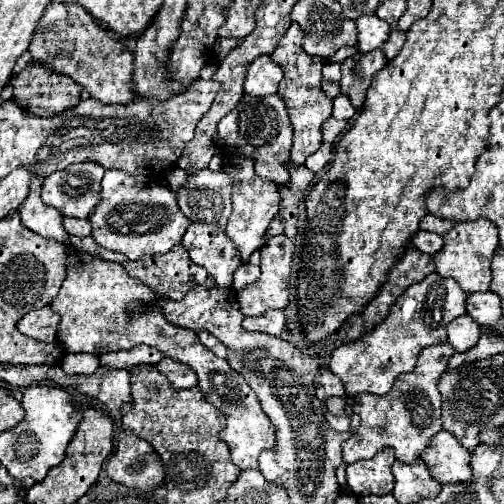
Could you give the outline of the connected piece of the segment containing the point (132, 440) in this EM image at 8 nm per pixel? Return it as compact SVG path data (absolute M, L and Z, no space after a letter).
M118 430L116 434L120 436L106 466L108 476L134 490L156 490L164 482L164 468L154 448L126 430Z

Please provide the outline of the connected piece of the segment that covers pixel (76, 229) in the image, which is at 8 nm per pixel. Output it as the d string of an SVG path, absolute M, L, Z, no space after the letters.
M64 218L64 228L70 236L90 236L92 234L92 224L88 218Z

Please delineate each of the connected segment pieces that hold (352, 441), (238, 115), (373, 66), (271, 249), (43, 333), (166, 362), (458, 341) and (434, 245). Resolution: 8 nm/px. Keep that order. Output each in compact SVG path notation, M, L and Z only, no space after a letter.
M450 344L428 346L420 352L414 372L398 376L398 380L388 394L384 394L384 396L378 396L378 394L354 396L356 404L352 410L362 418L362 424L360 424L358 432L342 444L346 464L366 460L384 448L394 448L396 458L404 464L414 464L420 458L420 452L428 446L432 436L442 430L438 382L440 382L440 376L446 370L448 358L452 354L454 354L454 350L450 348Z
M278 94L264 96L264 98L252 98L244 96L238 106L226 114L218 124L218 146L228 156L246 156L254 160L256 174L262 178L272 180L276 186L284 186L290 180L288 174L288 160L290 160L290 148L294 140L294 128L290 124L290 116L286 112L286 104L280 100Z
M376 48L374 52L368 52L368 54L346 58L340 66L342 68L342 80L340 80L342 94L350 96L352 104L360 108L366 100L366 92L368 92L372 76L384 66L386 66L386 56L382 48Z
M280 234L276 236L274 240L270 240L266 246L260 248L260 254L262 254L262 276L246 286L238 296L238 304L240 304L240 310L244 316L262 316L266 310L272 310L272 308L278 308L278 310L284 310L286 304L288 304L288 298L290 298L290 282L292 282L292 264L294 264L294 242Z
M44 306L40 310L28 312L20 322L18 330L26 336L32 336L42 342L54 342L56 340L56 330L58 330L60 318L54 314L50 306Z
M162 358L158 364L156 364L156 370L162 372L170 384L178 390L182 388L192 388L198 384L198 378L194 376L194 372L190 372L190 368L186 368L184 364L178 364L176 360L170 360L170 358Z
M460 316L448 324L448 342L456 352L470 350L480 338L480 326L470 316Z
M418 230L418 234L412 236L410 240L420 252L426 252L426 254L434 254L442 248L442 236L434 234L434 232L426 232L426 230Z

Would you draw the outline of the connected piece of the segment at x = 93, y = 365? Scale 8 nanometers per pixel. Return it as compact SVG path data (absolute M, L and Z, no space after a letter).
M66 354L62 370L66 374L94 374L100 368L100 360L94 354Z

